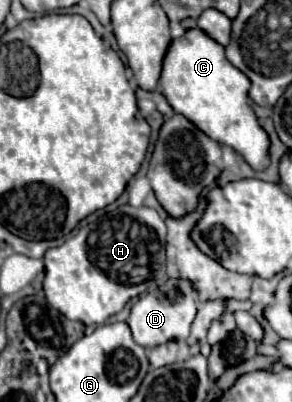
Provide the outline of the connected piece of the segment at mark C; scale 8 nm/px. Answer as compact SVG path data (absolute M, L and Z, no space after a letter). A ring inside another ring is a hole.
M199 27L187 29L181 37L171 39L163 57L159 89L175 113L193 121L211 139L233 147L253 169L265 169L269 165L269 141L249 105L247 77L227 61L225 47L207 37Z

